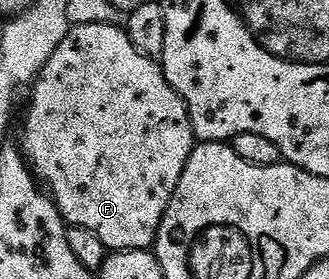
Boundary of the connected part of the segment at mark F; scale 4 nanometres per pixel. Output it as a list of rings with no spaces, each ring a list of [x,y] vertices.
[[[118,24],[77,25],[67,33],[65,42],[61,42],[61,46],[53,54],[53,58],[49,58],[47,65],[39,71],[30,92],[31,105],[27,108],[27,121],[23,124],[21,151],[27,157],[31,171],[42,181],[51,199],[59,207],[64,221],[76,228],[93,230],[93,234],[97,234],[97,238],[101,238],[101,242],[105,242],[105,246],[111,252],[150,249],[154,245],[161,222],[165,218],[165,210],[177,190],[177,182],[181,182],[181,174],[197,143],[195,131],[191,129],[187,104],[165,78],[160,61],[141,54],[137,50],[137,46],[133,46],[133,42],[129,42],[126,31]]]

